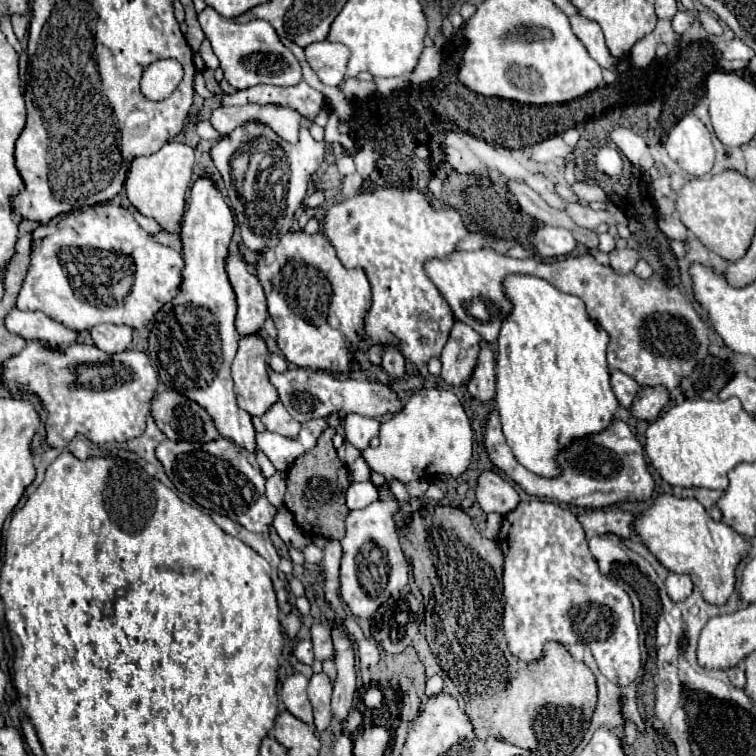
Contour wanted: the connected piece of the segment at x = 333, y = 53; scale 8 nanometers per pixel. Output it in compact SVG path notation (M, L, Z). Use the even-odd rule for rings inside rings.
M322 40L304 48L304 56L310 68L316 72L320 82L328 86L338 86L344 80L348 64L348 48Z

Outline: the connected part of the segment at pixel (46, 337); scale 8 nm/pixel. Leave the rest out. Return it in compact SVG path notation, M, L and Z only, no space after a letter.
M12 308L6 314L4 326L8 332L18 334L24 340L42 340L58 346L70 346L78 336L78 332L52 322L44 312L22 312L18 308Z

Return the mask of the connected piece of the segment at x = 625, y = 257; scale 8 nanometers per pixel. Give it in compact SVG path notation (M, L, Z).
M624 248L624 250L614 250L610 254L610 266L618 272L618 274L628 274L632 272L632 268L638 262L638 252L632 248Z

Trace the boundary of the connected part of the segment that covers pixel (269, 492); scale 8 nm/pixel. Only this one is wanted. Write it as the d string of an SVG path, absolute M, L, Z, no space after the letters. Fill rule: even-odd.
M276 472L272 478L266 480L266 497L274 506L282 504L284 492L286 492L286 474L284 472Z

